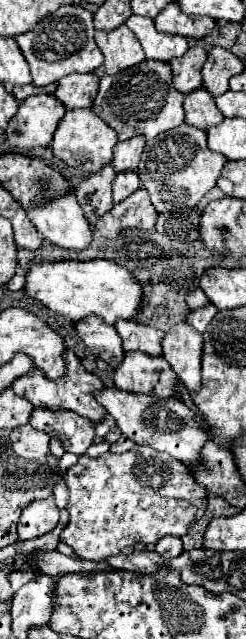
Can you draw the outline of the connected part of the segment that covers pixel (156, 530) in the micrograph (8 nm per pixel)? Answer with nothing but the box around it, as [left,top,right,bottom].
[60,446,206,562]

